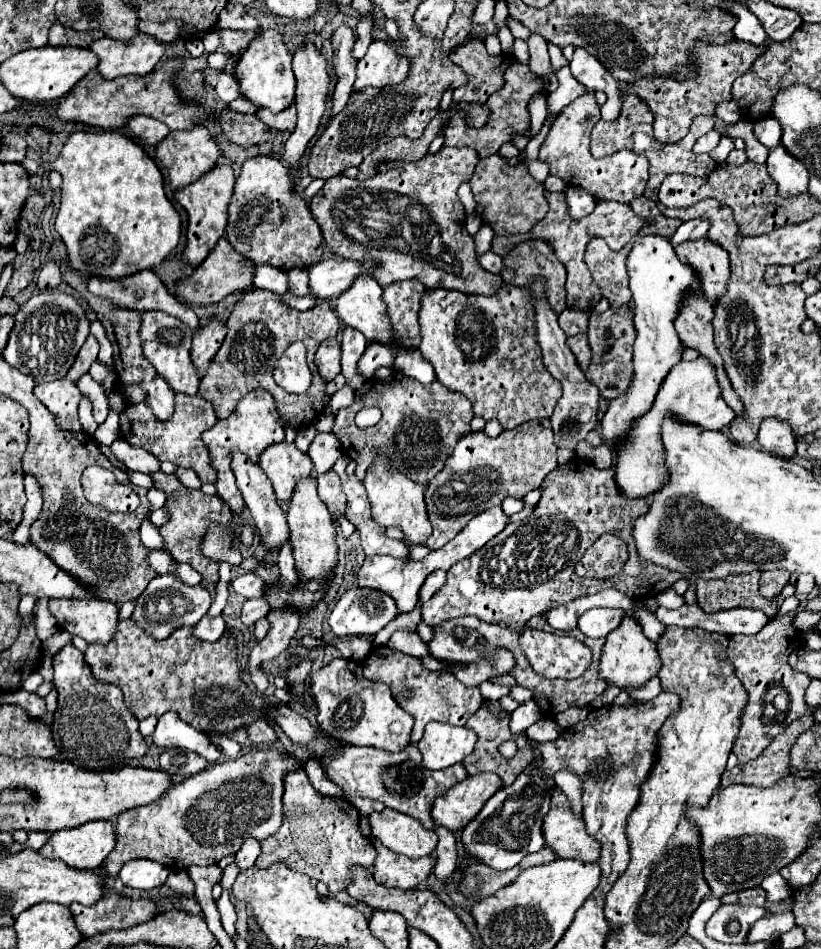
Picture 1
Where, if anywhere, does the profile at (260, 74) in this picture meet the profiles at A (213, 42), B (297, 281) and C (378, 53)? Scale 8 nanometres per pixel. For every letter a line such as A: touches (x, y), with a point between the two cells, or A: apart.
A: apart
B: apart
C: apart

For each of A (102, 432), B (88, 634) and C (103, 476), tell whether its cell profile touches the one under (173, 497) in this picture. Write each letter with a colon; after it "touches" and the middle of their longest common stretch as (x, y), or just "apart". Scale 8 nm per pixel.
A: apart
B: apart
C: apart

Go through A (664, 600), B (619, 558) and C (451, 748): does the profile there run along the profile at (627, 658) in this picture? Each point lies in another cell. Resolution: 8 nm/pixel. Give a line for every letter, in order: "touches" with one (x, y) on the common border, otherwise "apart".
A: apart
B: apart
C: apart

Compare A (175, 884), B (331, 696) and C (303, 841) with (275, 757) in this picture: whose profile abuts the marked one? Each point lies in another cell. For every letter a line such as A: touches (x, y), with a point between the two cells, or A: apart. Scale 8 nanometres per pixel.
A: touches (178, 869)
B: apart
C: touches (282, 801)

